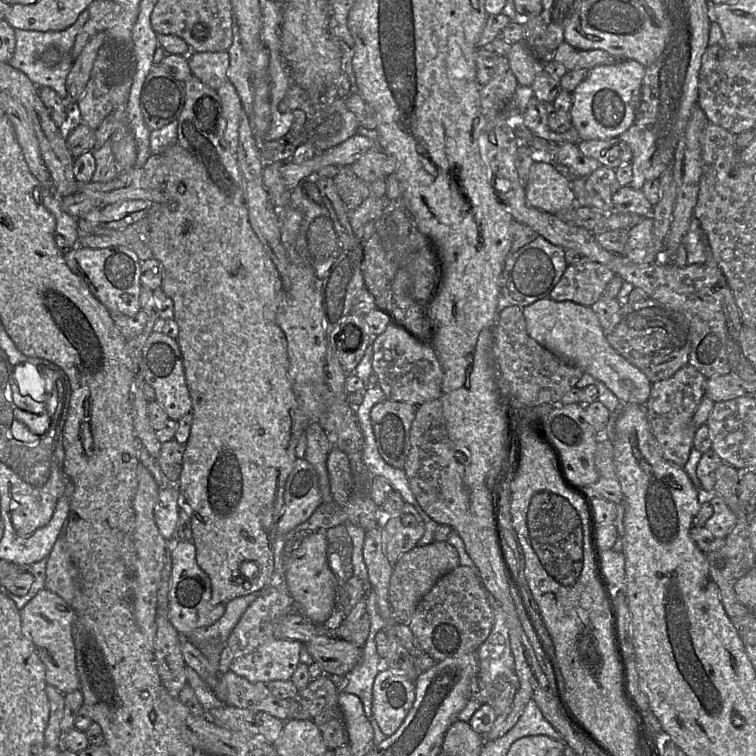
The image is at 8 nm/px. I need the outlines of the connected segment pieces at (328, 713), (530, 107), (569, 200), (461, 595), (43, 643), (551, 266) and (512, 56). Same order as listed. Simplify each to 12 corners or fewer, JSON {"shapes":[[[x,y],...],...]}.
{"shapes":[[[333,677],[290,701],[289,719],[309,720],[328,750],[348,744]],[[528,102],[523,125],[548,141],[565,143],[560,133],[549,127],[553,103]],[[535,161],[528,205],[560,214],[577,205],[570,180]],[[459,565],[408,627],[439,662],[477,653],[494,615],[477,571]],[[43,588],[20,610],[23,633],[62,693],[79,690],[75,610]],[[540,235],[512,252],[500,277],[499,311],[549,298],[565,249]],[[525,41],[507,58],[520,86],[531,86],[545,66]]]}

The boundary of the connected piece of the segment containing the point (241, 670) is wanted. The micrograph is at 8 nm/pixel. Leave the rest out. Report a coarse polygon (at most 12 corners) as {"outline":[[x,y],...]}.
{"outline":[[283,585],[257,593],[226,641],[230,671],[291,679],[304,644],[277,638],[293,610]]}

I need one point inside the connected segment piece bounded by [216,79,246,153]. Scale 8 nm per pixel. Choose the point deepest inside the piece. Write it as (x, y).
(232, 106)

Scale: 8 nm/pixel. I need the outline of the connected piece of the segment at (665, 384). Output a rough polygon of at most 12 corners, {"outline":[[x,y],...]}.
{"outline":[[686,365],[645,403],[665,460],[684,467],[707,377]]}

